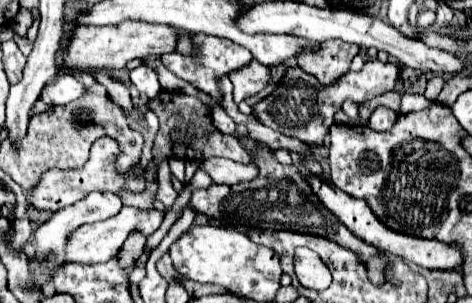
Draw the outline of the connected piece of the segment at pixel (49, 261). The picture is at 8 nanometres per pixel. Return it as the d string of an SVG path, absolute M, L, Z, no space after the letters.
M92 192L84 200L76 202L74 206L58 210L48 222L44 222L36 230L36 236L34 236L34 240L36 240L36 262L30 260L30 264L32 264L30 268L34 270L34 274L38 274L38 286L42 286L48 278L52 278L54 270L64 264L64 242L66 242L66 234L70 234L70 230L76 230L78 226L88 224L88 222L100 222L104 218L112 218L118 212L120 212L120 198L116 194Z

